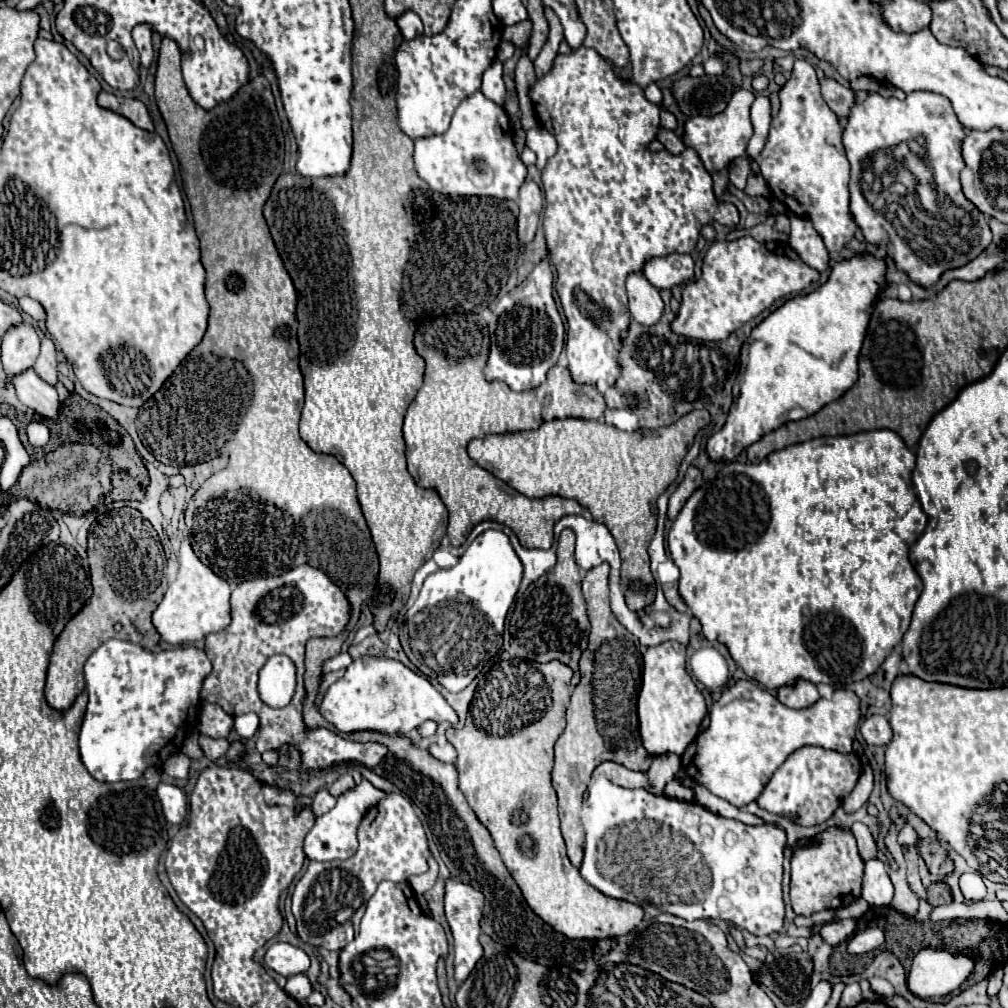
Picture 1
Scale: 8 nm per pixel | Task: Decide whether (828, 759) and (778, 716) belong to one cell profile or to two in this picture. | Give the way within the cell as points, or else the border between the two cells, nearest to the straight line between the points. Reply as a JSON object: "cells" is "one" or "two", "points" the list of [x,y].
{"cells":"two","points":[[756,802],[765,786],[773,778],[773,774],[799,748],[811,745],[845,754],[853,751]]}

